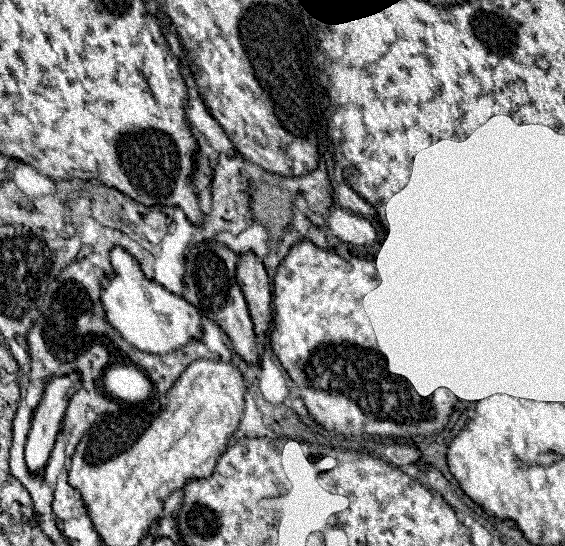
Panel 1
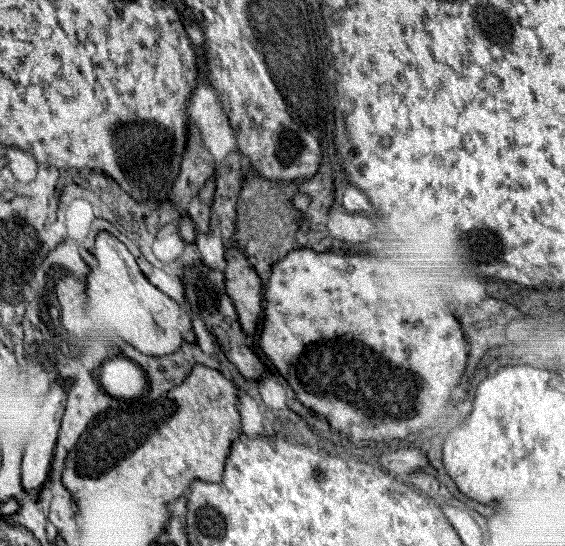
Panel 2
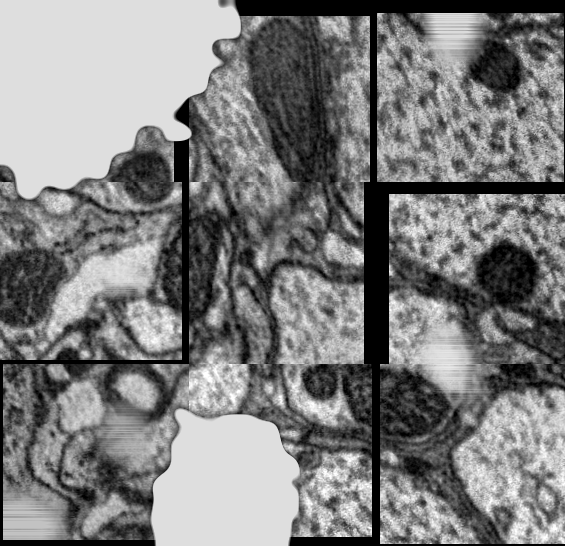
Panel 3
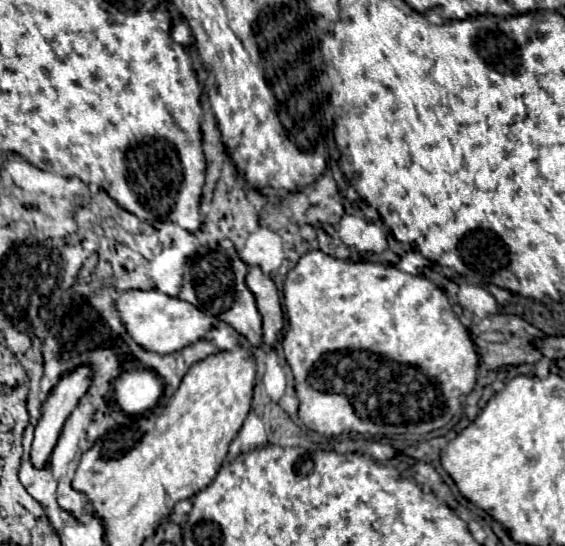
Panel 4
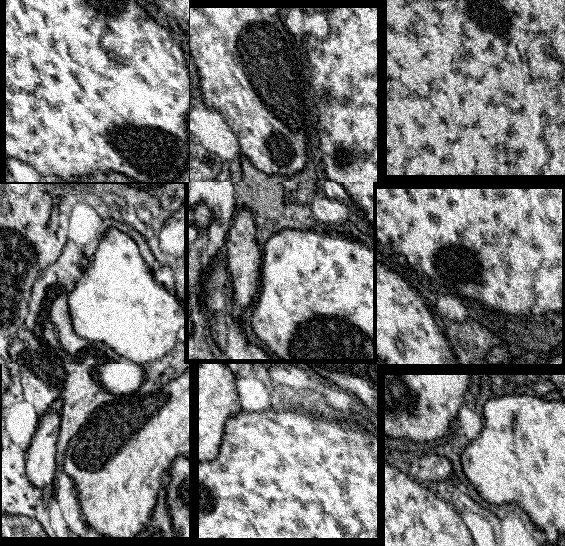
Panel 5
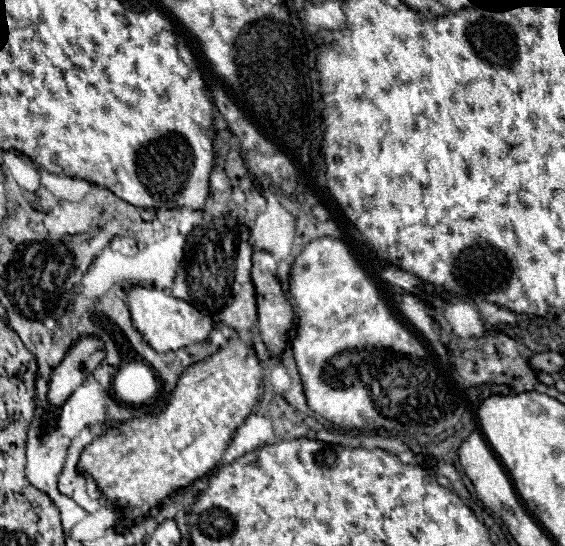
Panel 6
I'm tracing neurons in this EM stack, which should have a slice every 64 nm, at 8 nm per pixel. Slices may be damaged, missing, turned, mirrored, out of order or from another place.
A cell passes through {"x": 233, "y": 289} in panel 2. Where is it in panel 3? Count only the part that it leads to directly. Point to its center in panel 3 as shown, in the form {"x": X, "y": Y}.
{"x": 258, "y": 327}

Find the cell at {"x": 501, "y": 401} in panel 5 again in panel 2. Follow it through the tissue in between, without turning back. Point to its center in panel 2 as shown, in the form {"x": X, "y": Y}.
{"x": 533, "y": 442}

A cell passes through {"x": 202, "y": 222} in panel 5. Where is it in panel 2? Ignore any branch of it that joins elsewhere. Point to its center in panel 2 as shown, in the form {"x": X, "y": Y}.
{"x": 187, "y": 231}

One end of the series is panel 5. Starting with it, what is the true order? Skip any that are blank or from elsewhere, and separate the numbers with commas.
5, 2, 1, 4, 6, 3

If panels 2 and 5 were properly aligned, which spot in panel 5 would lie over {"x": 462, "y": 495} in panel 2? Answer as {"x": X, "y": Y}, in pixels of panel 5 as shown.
{"x": 479, "y": 505}

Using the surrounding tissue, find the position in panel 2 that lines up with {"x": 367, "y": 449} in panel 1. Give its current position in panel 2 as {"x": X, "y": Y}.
{"x": 363, "y": 459}

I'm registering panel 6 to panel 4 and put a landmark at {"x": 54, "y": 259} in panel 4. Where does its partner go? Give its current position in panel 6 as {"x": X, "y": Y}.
{"x": 58, "y": 250}

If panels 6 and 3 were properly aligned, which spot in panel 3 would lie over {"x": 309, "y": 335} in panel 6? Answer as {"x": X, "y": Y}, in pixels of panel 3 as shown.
{"x": 283, "y": 348}

